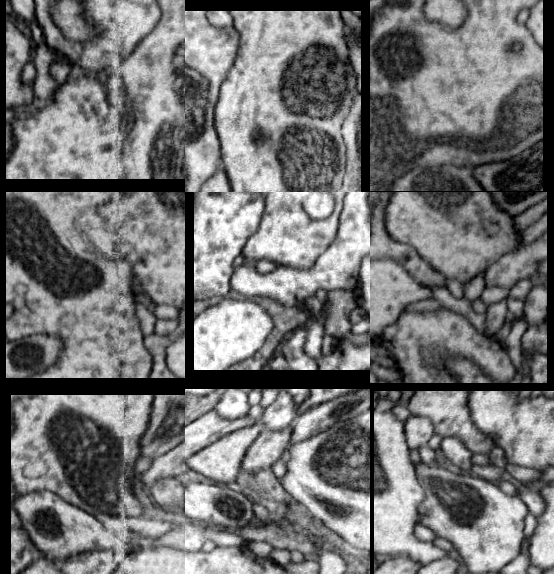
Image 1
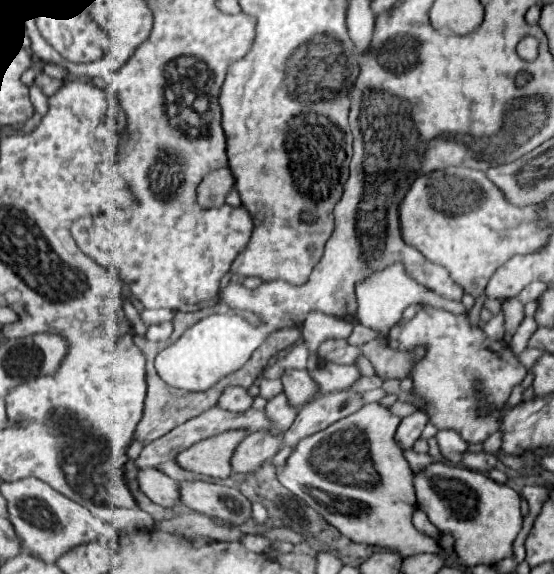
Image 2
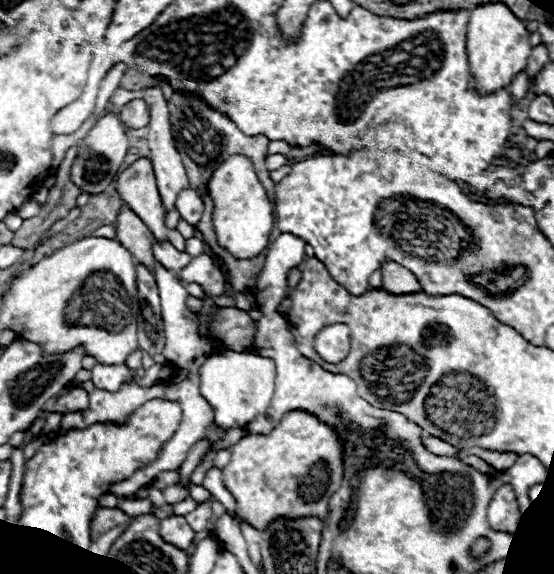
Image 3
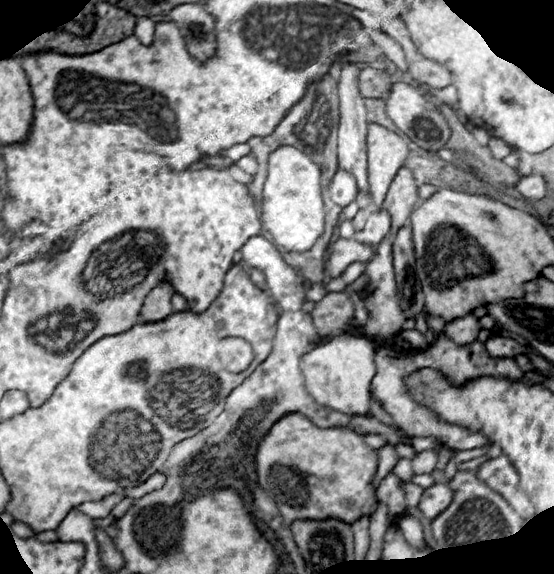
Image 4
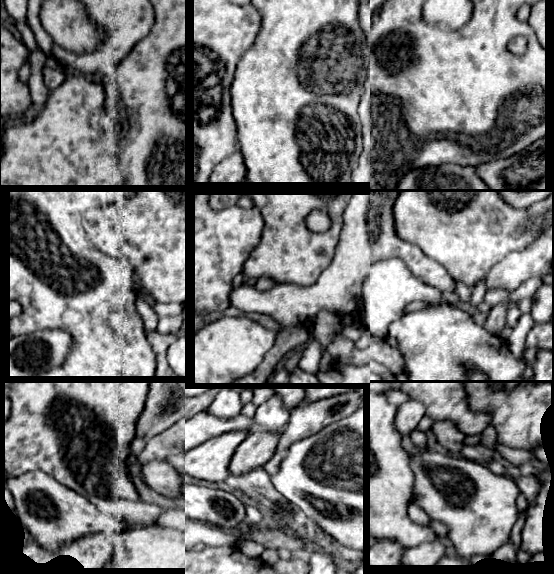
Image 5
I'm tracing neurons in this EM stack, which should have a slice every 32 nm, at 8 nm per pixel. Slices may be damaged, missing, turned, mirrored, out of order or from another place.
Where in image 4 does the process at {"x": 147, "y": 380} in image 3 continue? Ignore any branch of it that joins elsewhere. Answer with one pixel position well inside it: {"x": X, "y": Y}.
{"x": 416, "y": 340}

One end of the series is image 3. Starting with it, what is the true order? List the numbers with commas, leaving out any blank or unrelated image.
3, 4, 1, 5, 2

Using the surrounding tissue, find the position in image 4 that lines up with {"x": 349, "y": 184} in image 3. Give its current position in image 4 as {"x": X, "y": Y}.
{"x": 181, "y": 205}

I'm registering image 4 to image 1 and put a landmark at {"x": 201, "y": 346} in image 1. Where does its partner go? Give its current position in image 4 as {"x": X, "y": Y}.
{"x": 289, "y": 176}

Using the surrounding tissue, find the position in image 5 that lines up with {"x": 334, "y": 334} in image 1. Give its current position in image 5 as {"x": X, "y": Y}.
{"x": 335, "y": 350}

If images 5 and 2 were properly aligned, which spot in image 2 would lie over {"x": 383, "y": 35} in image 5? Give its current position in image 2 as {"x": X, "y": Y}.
{"x": 392, "y": 38}

